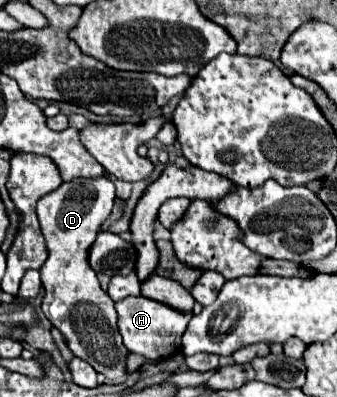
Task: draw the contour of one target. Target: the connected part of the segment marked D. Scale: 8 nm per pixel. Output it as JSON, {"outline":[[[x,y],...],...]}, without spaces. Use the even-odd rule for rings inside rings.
{"outline":[[[108,175],[94,179],[72,179],[58,189],[46,193],[36,207],[42,235],[48,247],[48,259],[40,269],[46,295],[42,299],[42,311],[56,329],[62,331],[72,353],[88,361],[106,379],[118,379],[124,371],[124,359],[128,355],[122,345],[122,337],[116,327],[114,301],[100,289],[96,271],[88,263],[90,247],[96,241],[102,223],[112,215],[116,199],[116,187]],[[54,303],[68,307],[68,313],[54,313]]]}

